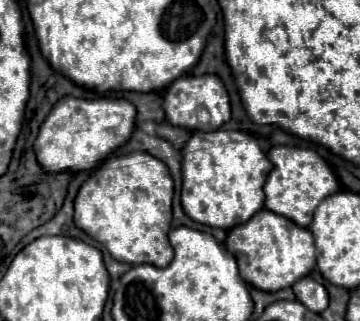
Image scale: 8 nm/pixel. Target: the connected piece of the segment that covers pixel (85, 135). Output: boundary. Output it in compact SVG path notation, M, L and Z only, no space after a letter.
M60 98L52 112L40 126L38 138L34 142L34 152L40 166L48 174L58 172L82 172L98 168L112 152L126 144L134 132L136 108L128 100L110 100L110 98Z

